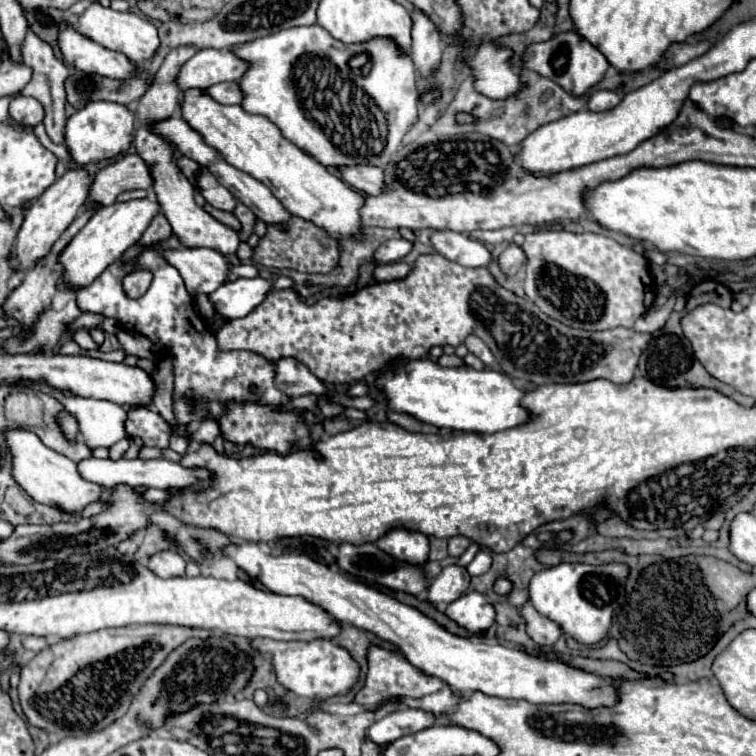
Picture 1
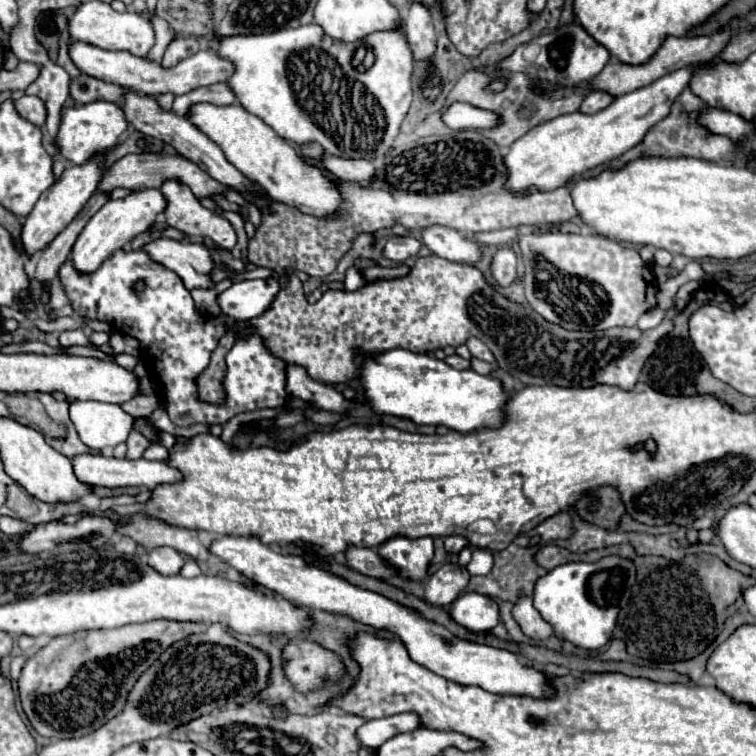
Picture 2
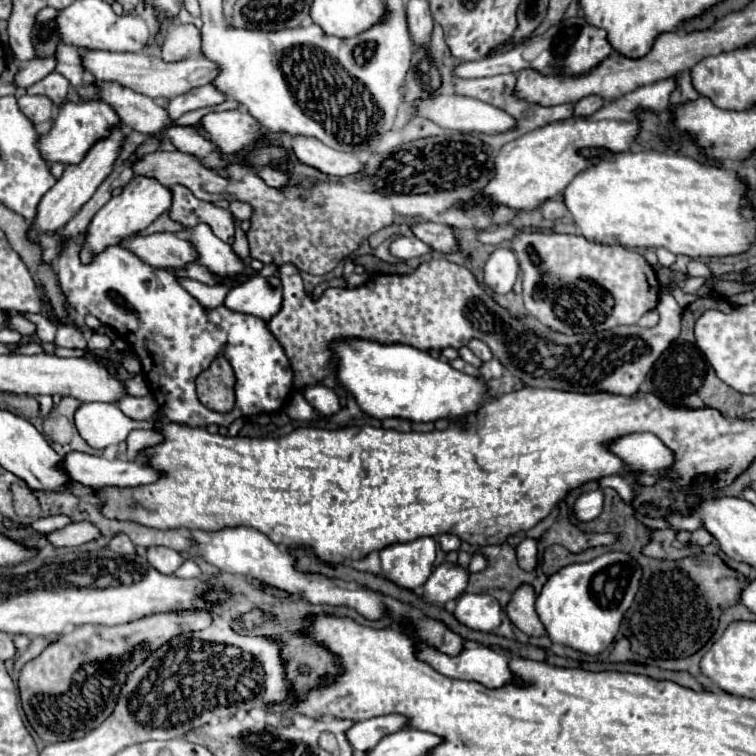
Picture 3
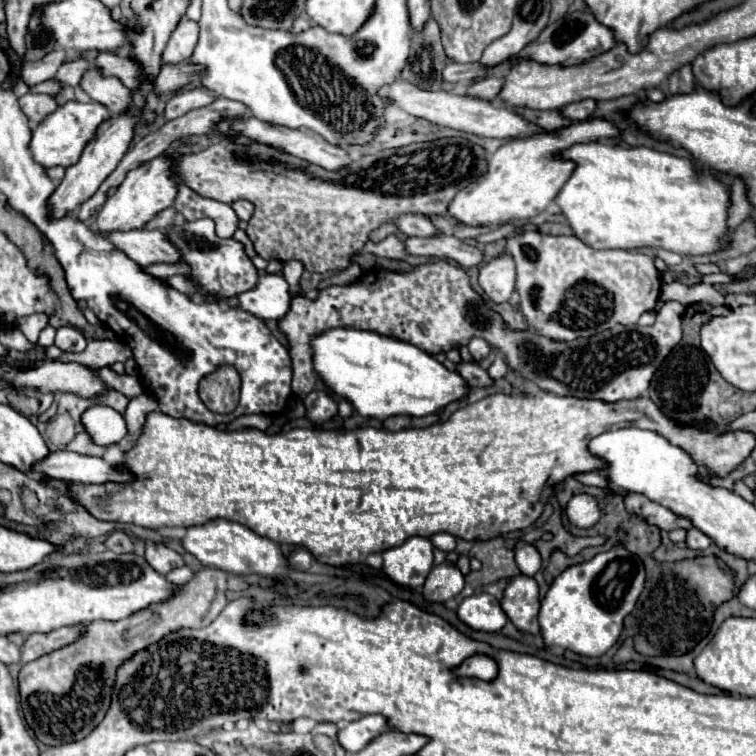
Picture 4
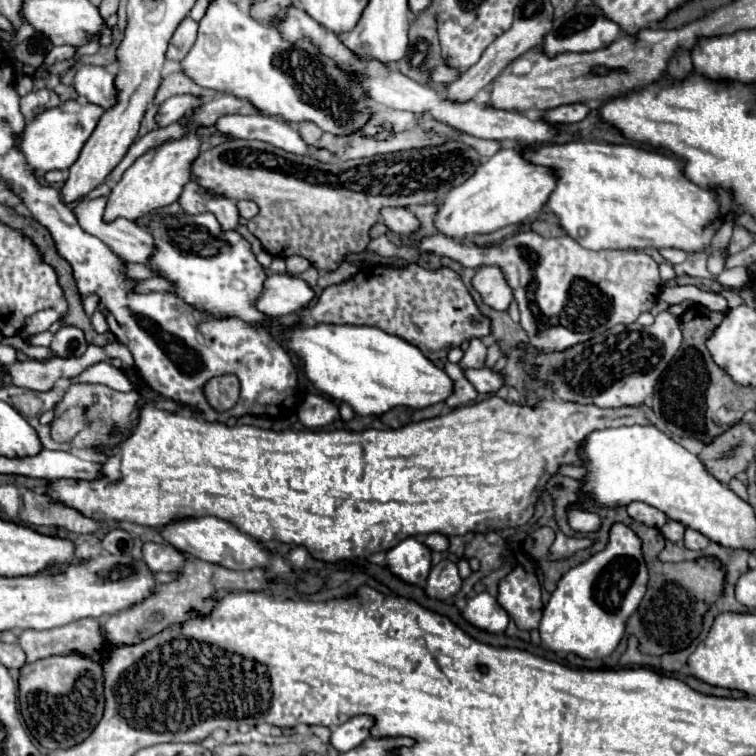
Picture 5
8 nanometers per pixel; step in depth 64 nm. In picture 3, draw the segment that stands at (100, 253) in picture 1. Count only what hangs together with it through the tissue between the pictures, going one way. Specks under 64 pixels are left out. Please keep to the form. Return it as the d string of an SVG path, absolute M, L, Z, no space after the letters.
M132 176L132 180L122 188L122 192L118 196L112 196L110 202L104 204L92 218L80 254L82 262L90 262L92 254L102 252L106 246L120 244L122 238L142 232L150 222L154 222L162 212L166 212L170 204L172 204L172 190L168 186L160 184L156 178L150 176Z

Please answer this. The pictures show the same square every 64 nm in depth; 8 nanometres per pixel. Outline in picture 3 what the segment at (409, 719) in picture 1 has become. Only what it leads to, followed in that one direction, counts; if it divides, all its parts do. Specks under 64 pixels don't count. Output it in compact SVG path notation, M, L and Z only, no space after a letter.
M398 714L360 720L348 728L346 740L350 742L350 746L354 748L356 754L362 754L362 752L368 752L368 748L374 748L382 736L398 732L398 730L406 728L406 724L408 724L408 720Z

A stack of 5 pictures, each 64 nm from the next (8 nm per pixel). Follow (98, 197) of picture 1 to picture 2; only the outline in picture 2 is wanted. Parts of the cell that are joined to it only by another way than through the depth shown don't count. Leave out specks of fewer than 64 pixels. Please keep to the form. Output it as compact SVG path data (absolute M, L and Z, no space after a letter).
M128 154L122 160L118 160L102 178L98 190L104 192L112 192L114 188L122 186L128 190L136 190L136 188L160 188L166 180L178 180L182 184L186 184L196 198L210 198L216 194L226 194L228 188L224 188L224 184L220 184L218 180L214 180L212 176L208 176L208 172L200 170L192 160L180 156L180 154Z

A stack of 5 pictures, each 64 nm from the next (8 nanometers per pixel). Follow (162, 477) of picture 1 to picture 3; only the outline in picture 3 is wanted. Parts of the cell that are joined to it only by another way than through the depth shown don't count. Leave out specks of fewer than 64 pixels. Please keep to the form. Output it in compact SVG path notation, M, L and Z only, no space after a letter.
M68 452L60 460L60 468L68 472L68 478L84 486L140 486L158 480L158 470L144 462L106 460L104 456L92 456L84 452Z

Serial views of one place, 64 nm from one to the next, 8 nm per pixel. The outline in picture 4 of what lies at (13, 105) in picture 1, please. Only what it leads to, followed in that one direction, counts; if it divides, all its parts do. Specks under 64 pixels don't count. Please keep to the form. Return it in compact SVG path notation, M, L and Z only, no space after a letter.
M28 92L26 96L20 98L20 108L28 116L28 120L36 124L36 122L44 120L44 116L54 112L58 108L58 104L50 94L30 94Z

